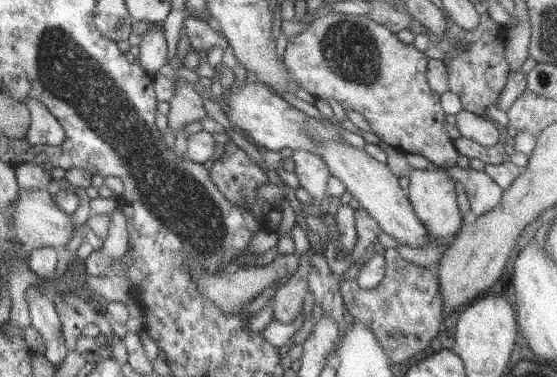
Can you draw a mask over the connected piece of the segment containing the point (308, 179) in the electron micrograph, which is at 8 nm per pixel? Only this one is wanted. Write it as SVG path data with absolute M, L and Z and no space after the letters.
M294 150L290 158L294 162L293 175L297 178L298 186L310 197L310 204L322 204L327 197L325 184L331 177L324 163L308 151Z

